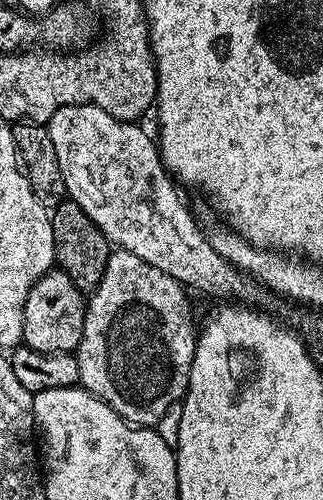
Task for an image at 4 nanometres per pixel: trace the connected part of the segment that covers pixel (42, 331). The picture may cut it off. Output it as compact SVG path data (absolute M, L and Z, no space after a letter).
M57 268L48 271L28 292L28 300L24 304L24 332L22 341L28 347L36 352L45 354L74 354L78 349L80 340L84 336L84 316L86 315L87 295L68 276L64 271Z

